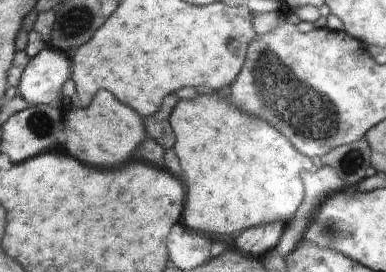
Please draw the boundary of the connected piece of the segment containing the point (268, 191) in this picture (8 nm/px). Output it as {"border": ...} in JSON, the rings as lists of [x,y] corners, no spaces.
{"border":[[[200,92],[196,100],[180,100],[176,104],[170,127],[176,135],[173,150],[182,165],[186,190],[190,190],[190,206],[186,206],[186,218],[182,218],[189,230],[211,236],[234,236],[254,226],[288,222],[301,209],[306,198],[302,173],[316,171],[317,167],[270,124],[233,108],[218,94]]]}

